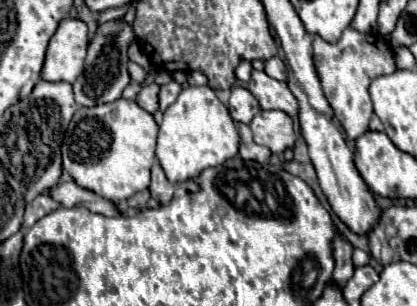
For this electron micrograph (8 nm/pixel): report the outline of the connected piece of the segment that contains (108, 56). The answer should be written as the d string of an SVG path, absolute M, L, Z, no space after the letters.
M122 18L110 20L106 24L100 24L94 38L88 46L88 56L84 64L84 72L74 82L74 98L78 106L98 106L106 102L114 102L122 96L122 90L130 84L128 74L128 48L136 42L136 34L130 24L126 24Z

